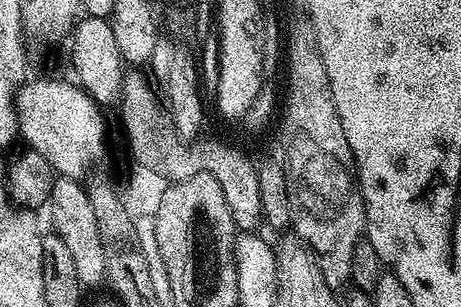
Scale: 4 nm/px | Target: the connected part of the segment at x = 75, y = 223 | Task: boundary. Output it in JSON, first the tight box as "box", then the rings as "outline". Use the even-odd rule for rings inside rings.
{"box":[47,176,107,290],"outline":[[[58,176],[53,182],[47,202],[49,217],[53,220],[52,232],[55,232],[67,243],[75,262],[75,272],[79,275],[82,286],[86,290],[96,285],[104,286],[107,278],[107,255],[103,255],[103,239],[99,239],[99,223],[95,220],[95,210],[91,207],[91,199],[87,199],[84,184],[76,177]]]}

